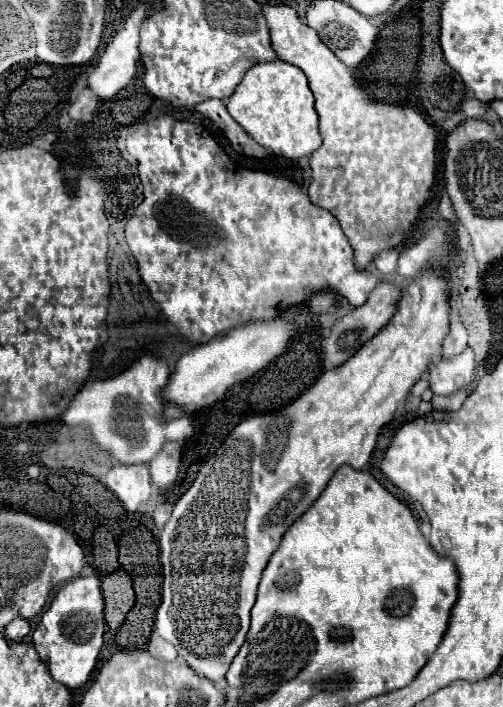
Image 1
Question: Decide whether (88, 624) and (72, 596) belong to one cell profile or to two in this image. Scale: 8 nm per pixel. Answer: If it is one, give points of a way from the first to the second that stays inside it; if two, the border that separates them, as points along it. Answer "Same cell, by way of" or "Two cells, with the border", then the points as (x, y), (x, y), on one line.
Same cell, by way of (90, 607)

